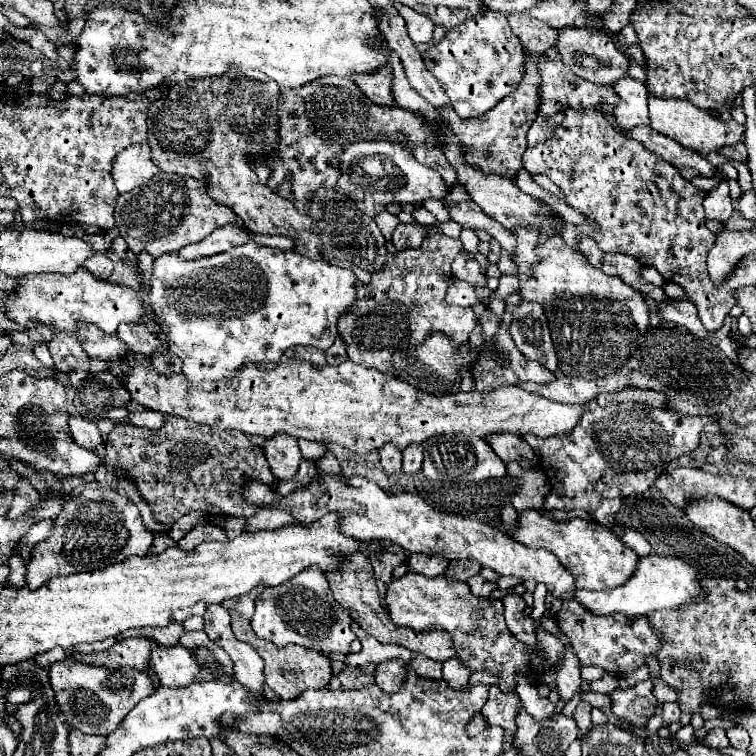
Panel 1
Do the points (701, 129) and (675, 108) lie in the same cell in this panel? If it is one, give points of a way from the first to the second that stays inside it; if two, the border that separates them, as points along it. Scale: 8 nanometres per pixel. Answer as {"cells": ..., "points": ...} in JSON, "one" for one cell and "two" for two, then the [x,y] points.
{"cells":"one","points":[[691,117]]}

